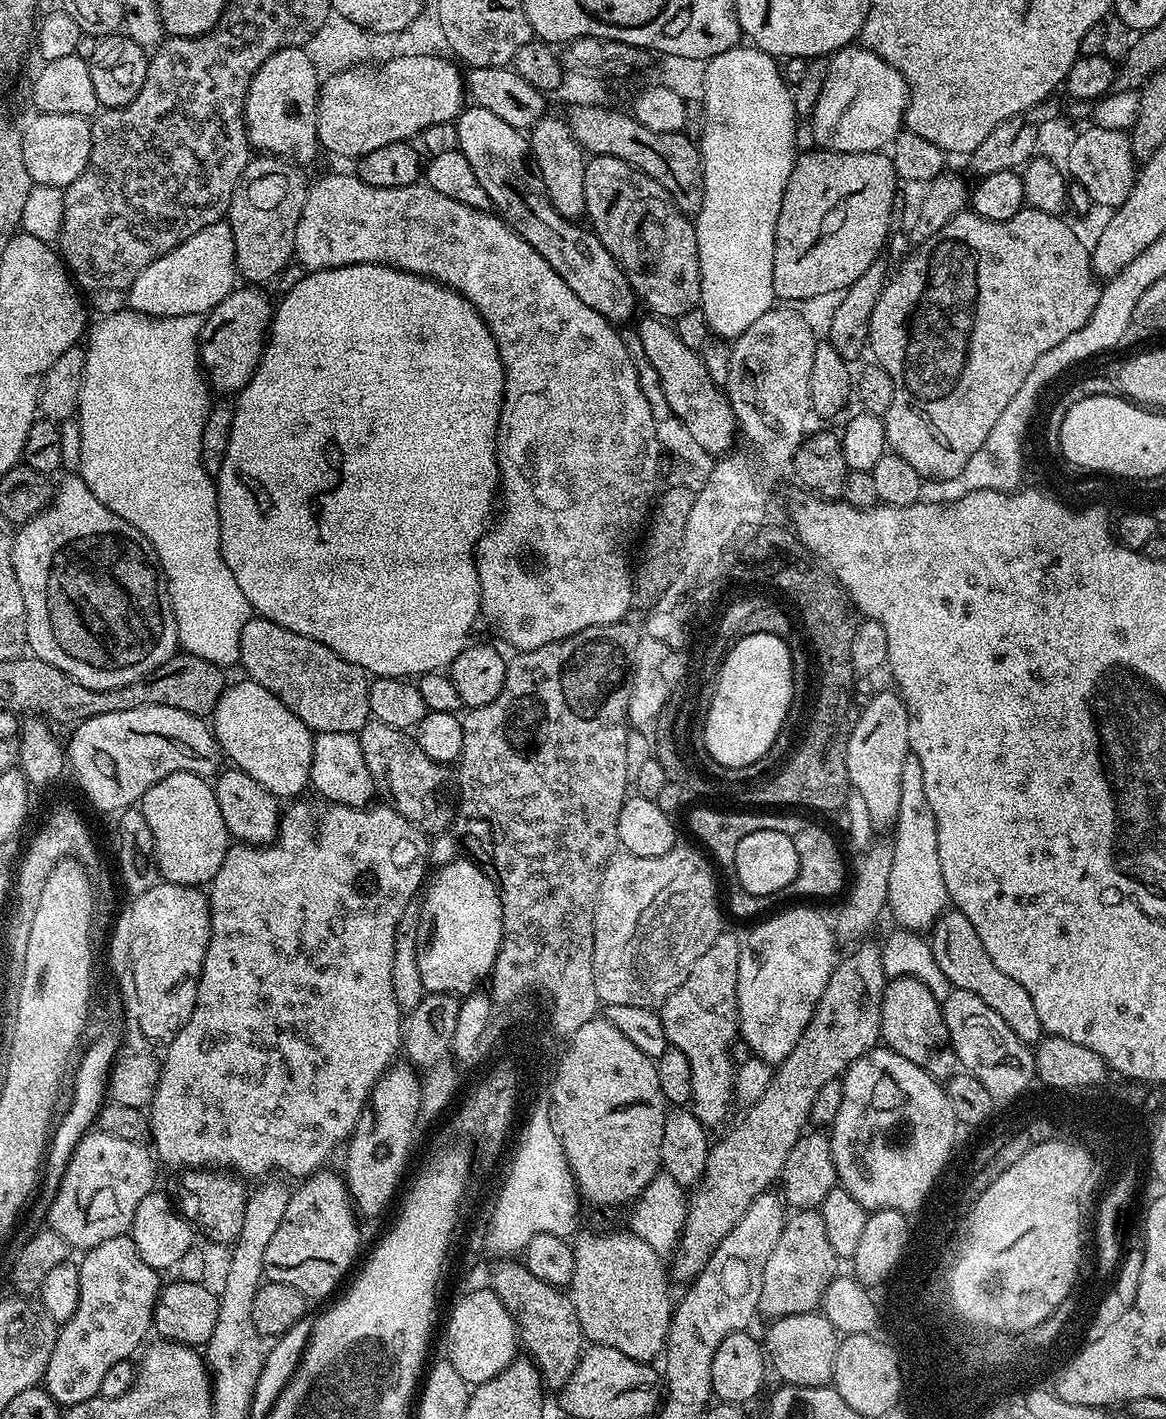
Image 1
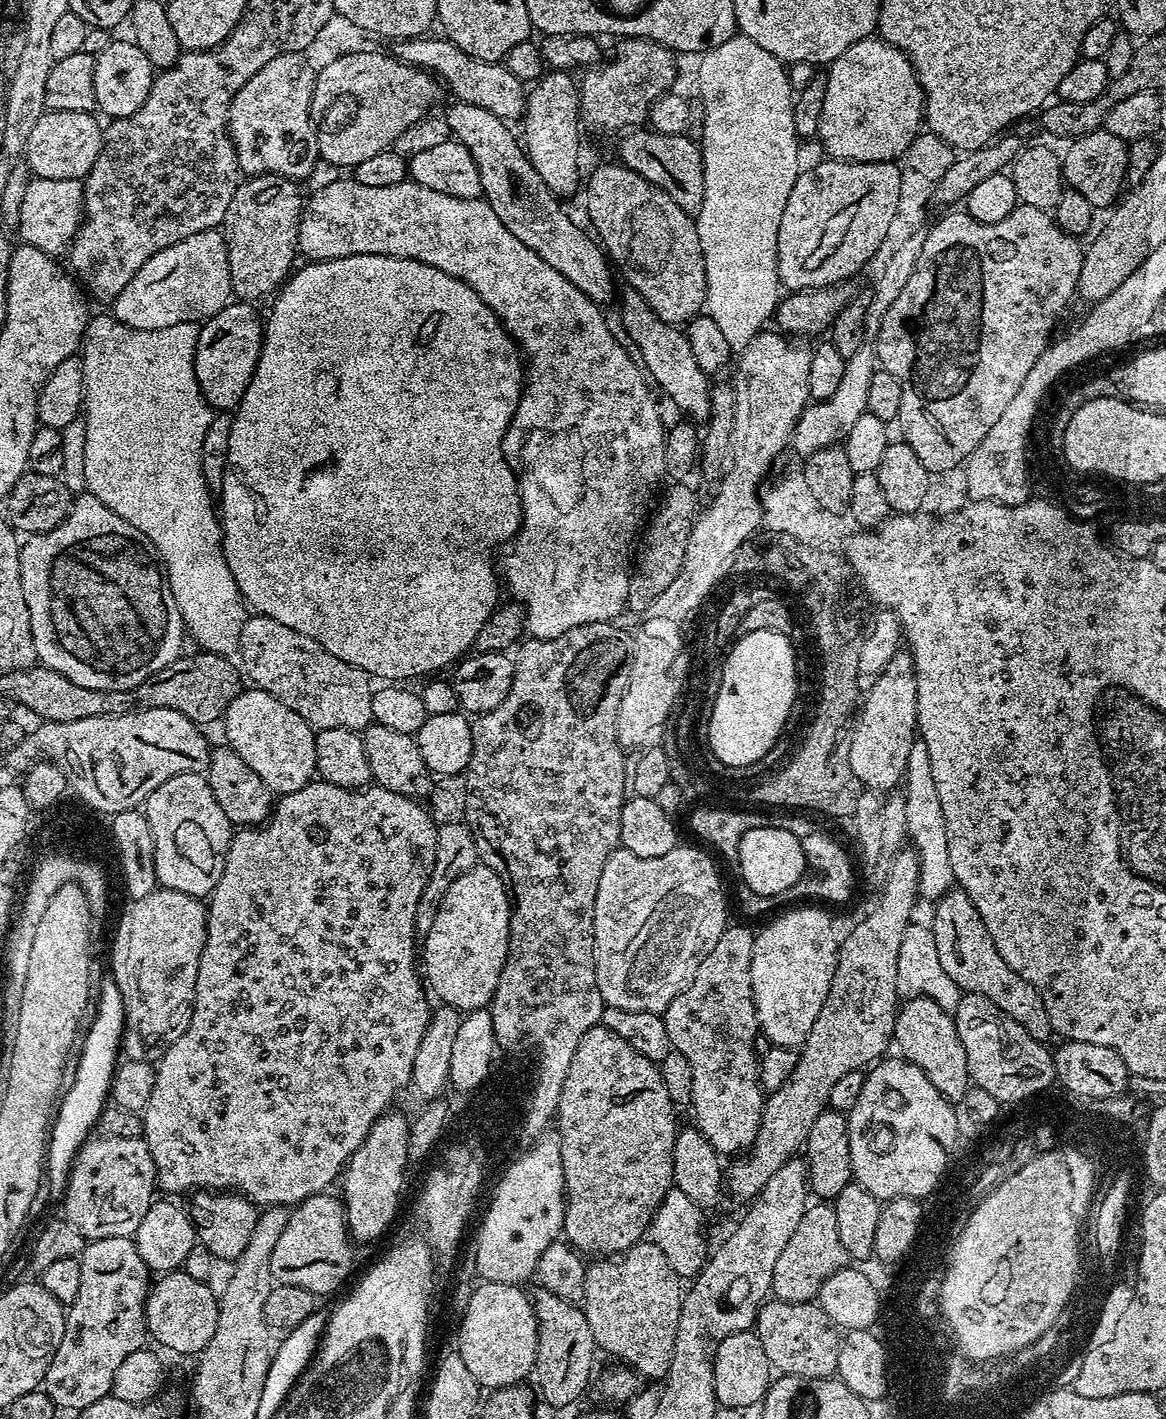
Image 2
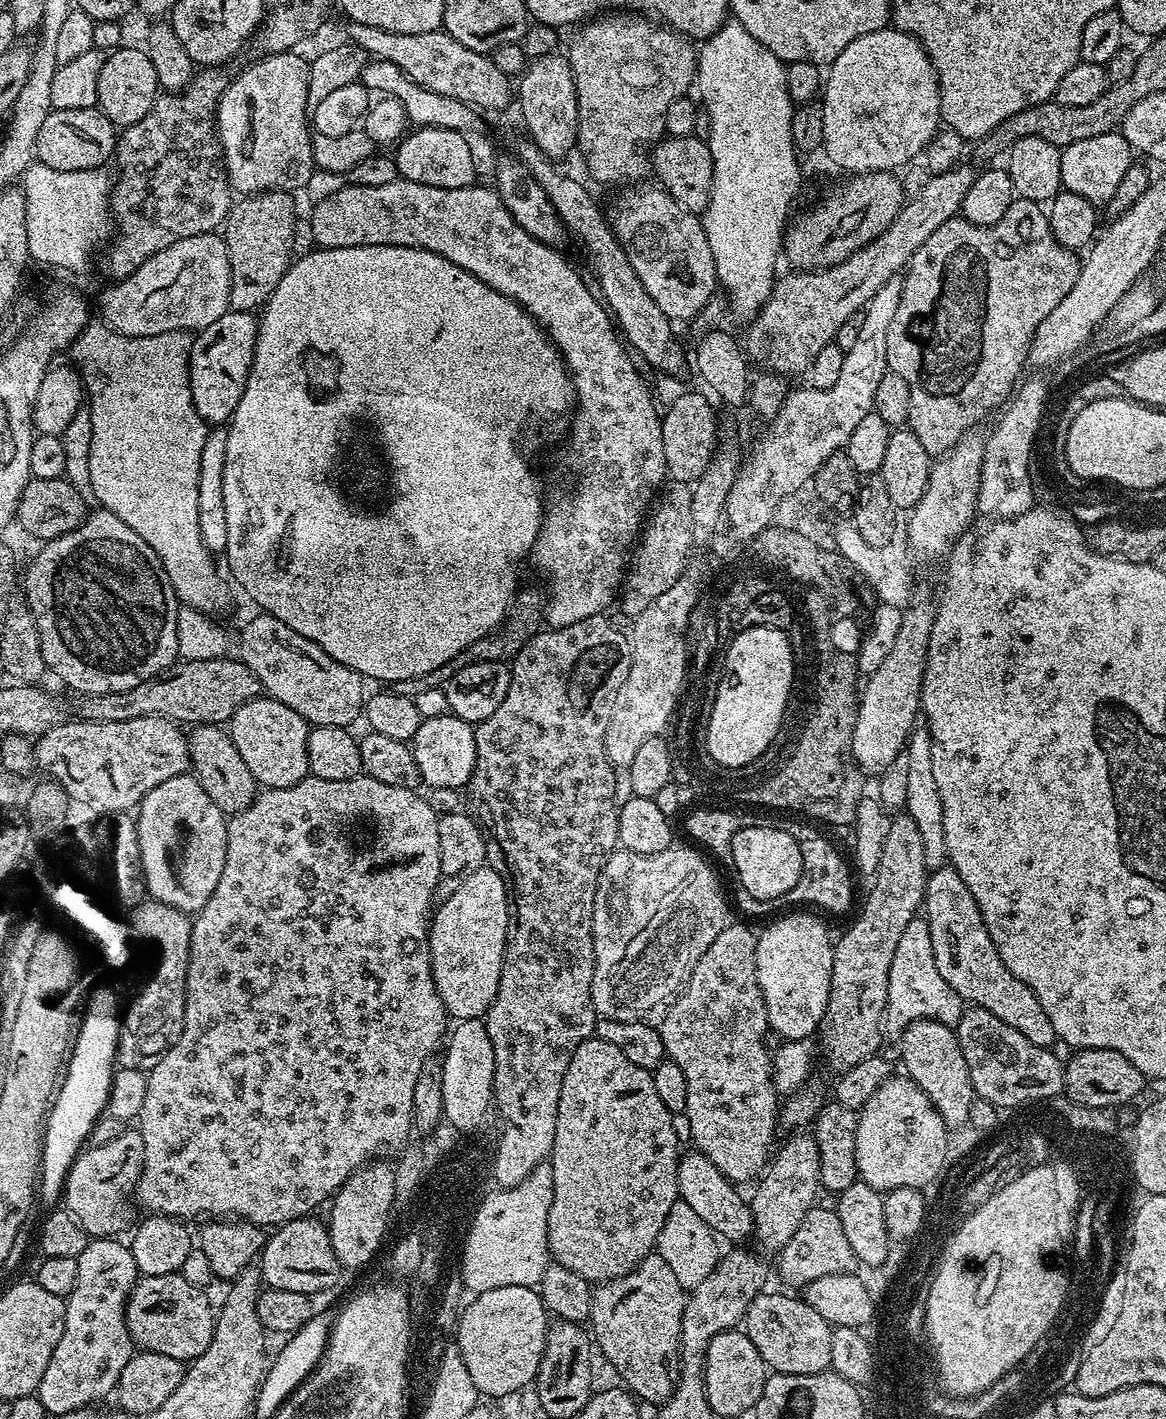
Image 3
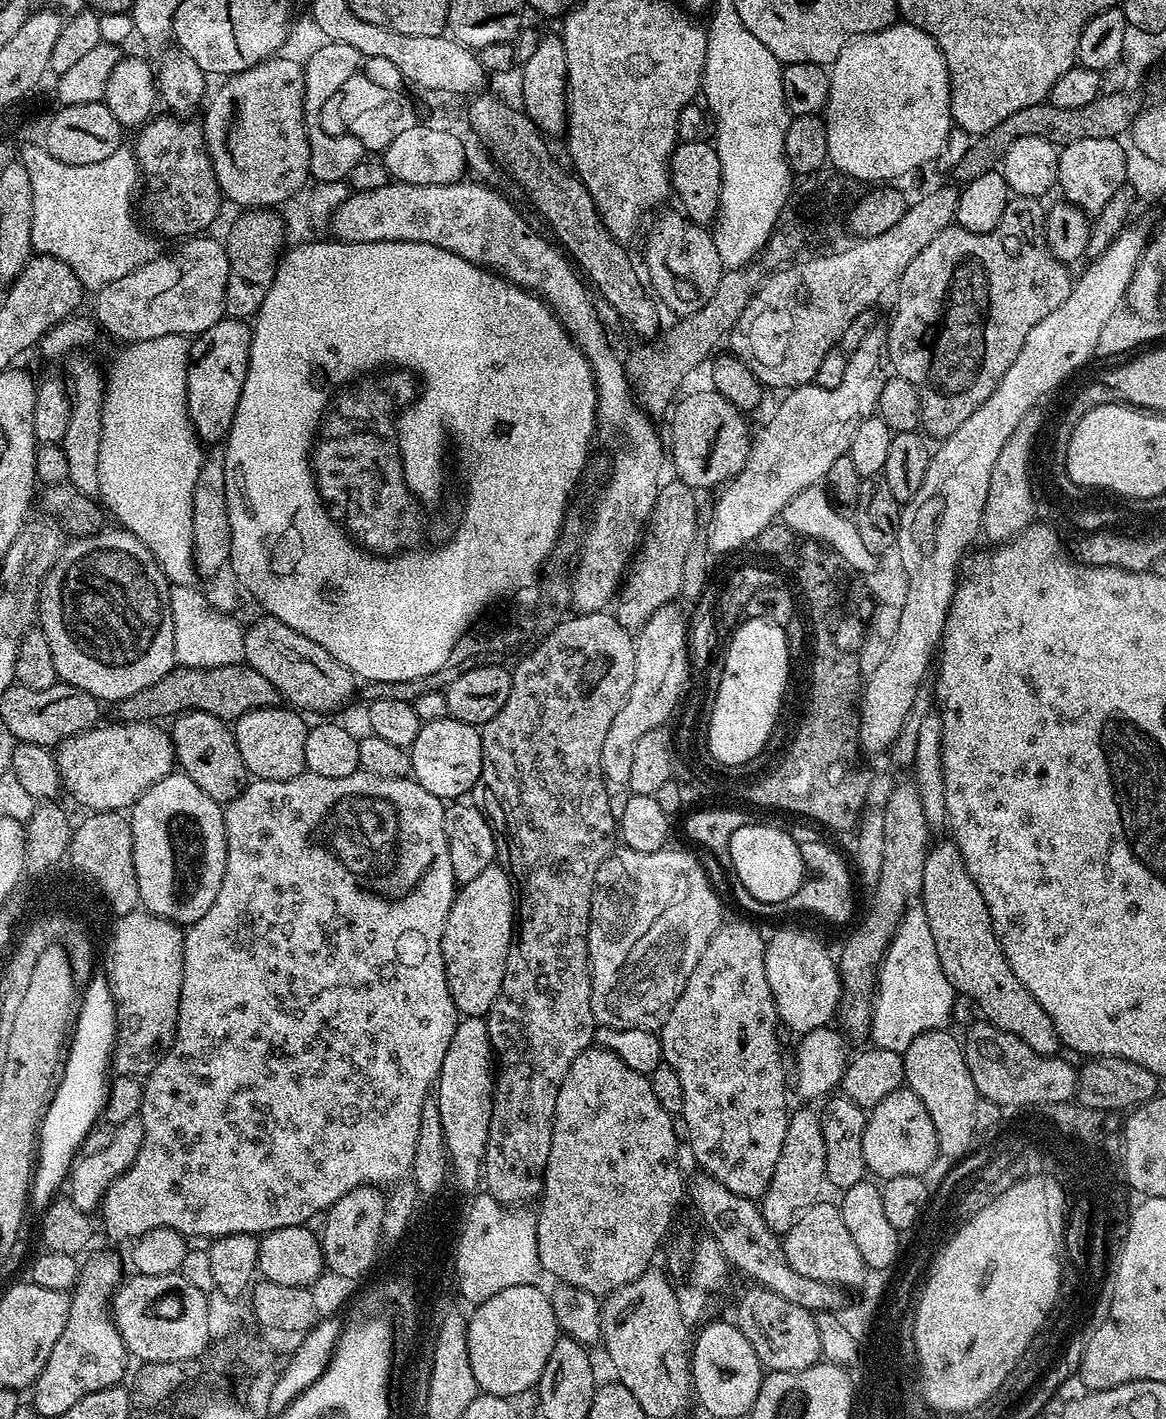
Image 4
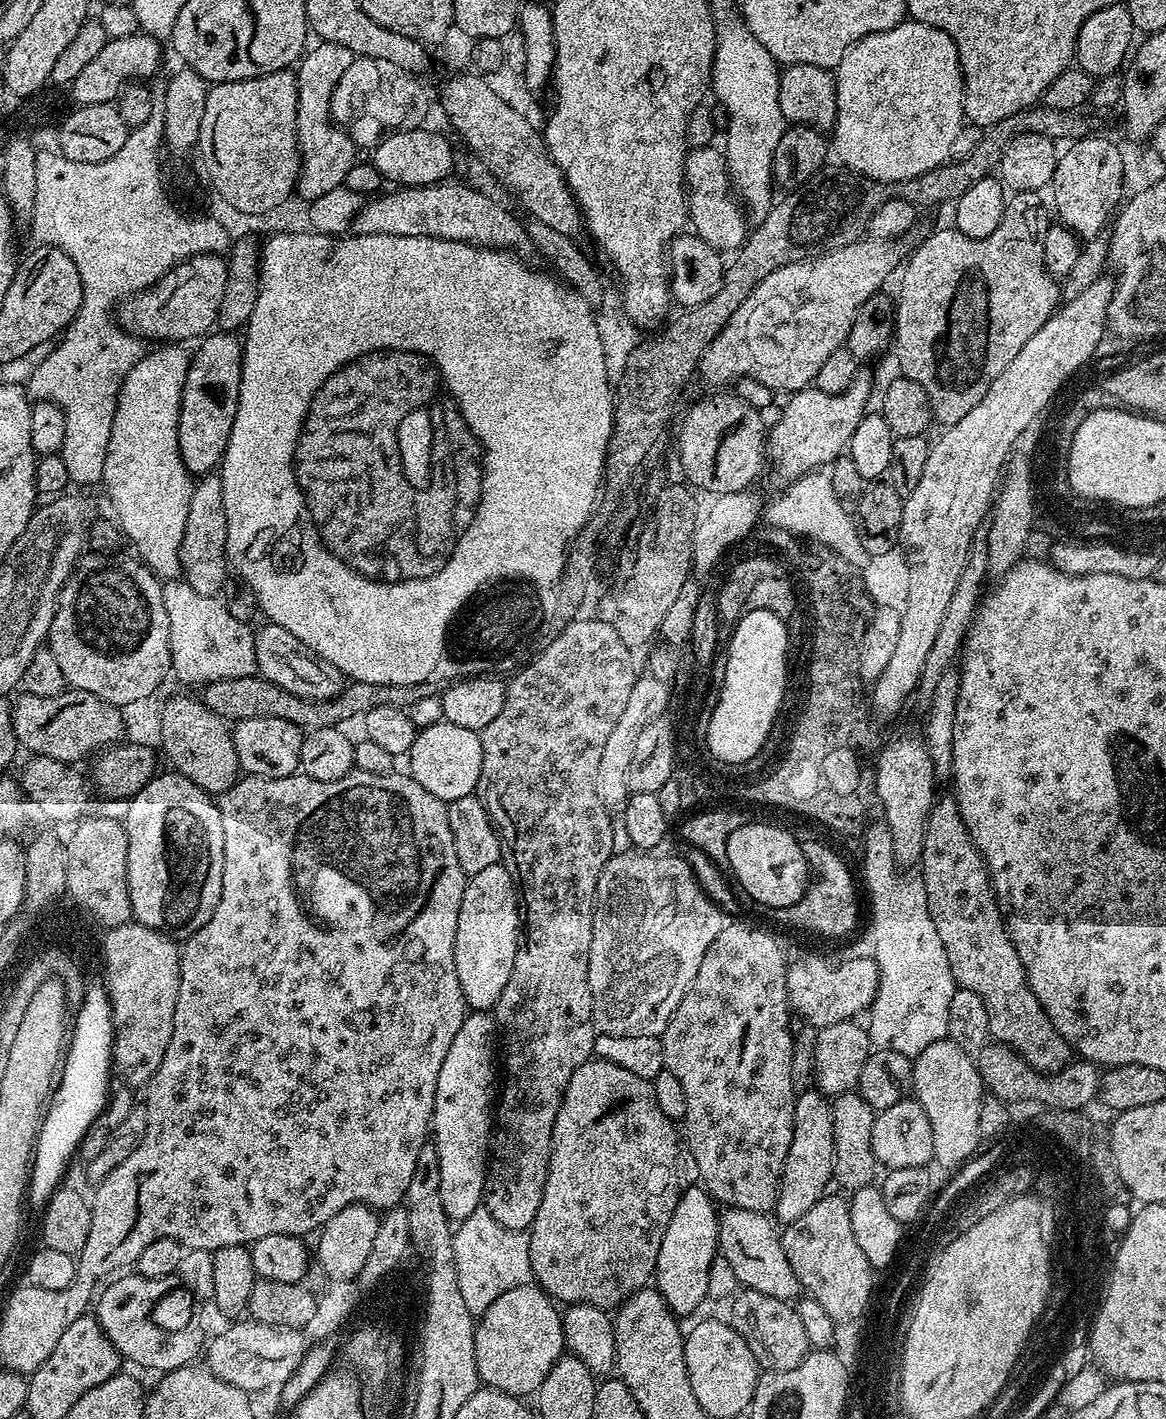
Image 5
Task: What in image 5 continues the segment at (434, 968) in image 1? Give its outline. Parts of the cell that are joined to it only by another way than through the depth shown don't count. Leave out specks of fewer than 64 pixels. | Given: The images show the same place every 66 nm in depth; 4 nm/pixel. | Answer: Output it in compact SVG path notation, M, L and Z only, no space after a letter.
M503 862L488 866L467 877L462 894L462 906L458 910L458 934L454 934L454 970L458 972L458 986L462 986L464 1003L477 1012L495 1009L506 982L510 982L510 970L514 970L514 958L518 937L522 932L522 905L518 899L516 881Z

